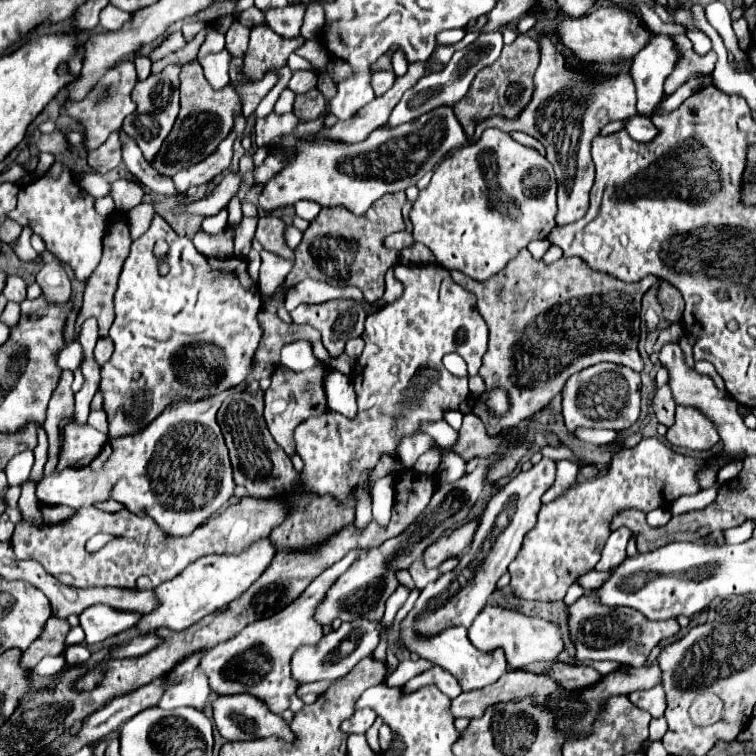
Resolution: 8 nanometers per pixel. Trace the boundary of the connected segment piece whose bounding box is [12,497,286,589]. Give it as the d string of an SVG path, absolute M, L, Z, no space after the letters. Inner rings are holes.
M246 497L236 505L230 505L220 517L206 521L194 533L186 537L174 537L162 533L154 519L130 519L130 511L104 513L96 507L82 507L70 521L58 525L46 525L42 529L32 523L20 521L12 535L12 549L16 559L32 559L42 563L46 573L60 579L70 587L124 587L124 589L154 589L164 581L174 579L194 559L212 553L240 553L260 537L268 537L272 527L282 523L286 507L272 499ZM96 533L112 533L116 539L110 541L96 553L84 549L84 537ZM146 577L148 585L138 585L138 579Z

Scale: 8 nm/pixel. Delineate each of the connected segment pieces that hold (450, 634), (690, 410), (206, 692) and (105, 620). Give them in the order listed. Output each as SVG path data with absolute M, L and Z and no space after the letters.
M446 627L444 631L440 631L432 637L422 637L414 631L404 631L402 641L418 657L428 659L434 665L438 665L438 667L446 669L448 673L452 673L460 681L464 691L474 691L474 689L482 689L486 685L492 685L494 681L498 681L498 677L502 677L508 671L502 649L496 649L496 651L490 651L490 653L474 649L474 645L470 643L464 627Z
M684 405L676 407L676 423L668 429L666 439L690 451L708 451L720 441L714 423L698 409Z
M194 669L186 675L178 685L172 685L164 691L158 707L176 709L176 707L194 707L204 709L210 703L210 687L206 683L206 675L200 669Z
M94 605L80 615L80 627L85 633L86 645L96 645L108 637L114 637L126 629L136 627L140 617L142 613L114 611L112 607Z

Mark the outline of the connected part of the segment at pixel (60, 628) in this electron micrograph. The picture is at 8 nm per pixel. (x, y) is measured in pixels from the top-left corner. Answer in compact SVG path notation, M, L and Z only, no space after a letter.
M52 615L44 627L44 633L38 637L38 641L34 641L28 647L28 651L22 653L20 665L26 669L32 669L46 655L62 655L64 653L64 637L68 631L70 631L68 619L58 619Z

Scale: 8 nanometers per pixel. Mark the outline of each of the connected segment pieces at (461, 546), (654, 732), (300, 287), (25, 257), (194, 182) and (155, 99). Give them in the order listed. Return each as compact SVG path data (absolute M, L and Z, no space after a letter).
M470 521L466 525L462 525L460 529L456 529L452 535L448 537L440 537L436 543L432 543L426 551L424 551L424 565L426 569L438 567L442 561L446 561L448 557L460 555L470 543L472 543L472 535L476 531L476 521Z
M652 719L650 721L650 741L660 741L662 735L666 733L666 719Z
M306 279L286 291L286 311L294 311L294 307L298 305L326 303L334 299L354 299L356 303L362 303L366 315L372 313L372 305L364 301L364 295L358 287L332 287L312 279Z
M24 229L18 243L16 243L16 255L20 261L24 263L32 263L32 261L38 261L38 253L30 247L30 237L32 237L32 231L30 229Z
M238 115L232 133L220 143L220 147L210 157L206 157L198 165L194 165L190 169L184 169L184 171L180 171L180 173L174 175L174 187L176 187L176 191L184 193L190 187L204 185L204 183L212 181L216 175L224 173L228 169L230 161L232 161L232 143L244 131L244 127L246 127L246 119L244 119L244 115Z
M166 65L160 73L150 75L144 81L138 81L132 91L132 99L138 105L138 109L124 119L122 131L138 143L138 147L142 149L142 155L148 161L152 161L154 155L160 151L160 145L168 137L168 133L178 117L178 109L180 109L180 95L178 95L180 79L178 79L178 75L180 75L180 65Z

